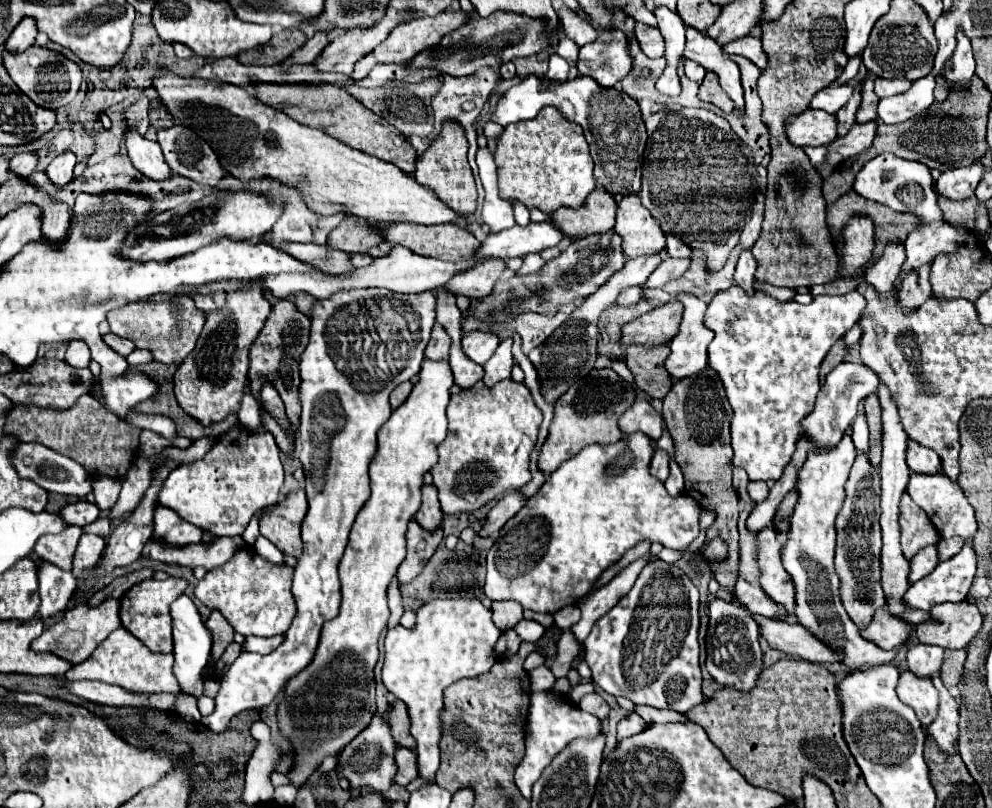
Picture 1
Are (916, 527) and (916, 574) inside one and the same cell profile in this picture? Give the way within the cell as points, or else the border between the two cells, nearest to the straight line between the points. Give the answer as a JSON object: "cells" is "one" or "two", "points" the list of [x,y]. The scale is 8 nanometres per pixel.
{"cells":"two","points":[[910,561],[915,557],[915,554],[917,554],[917,552],[919,552],[919,550],[922,550],[925,546],[937,545]]}

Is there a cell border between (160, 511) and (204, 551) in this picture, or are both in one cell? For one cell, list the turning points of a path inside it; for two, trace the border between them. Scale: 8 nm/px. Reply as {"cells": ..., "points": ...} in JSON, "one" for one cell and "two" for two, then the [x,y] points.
{"cells":"two","points":[[163,543],[166,544],[169,548],[172,548],[173,546],[181,547],[186,545],[193,545],[194,543],[199,543],[202,541]]}

